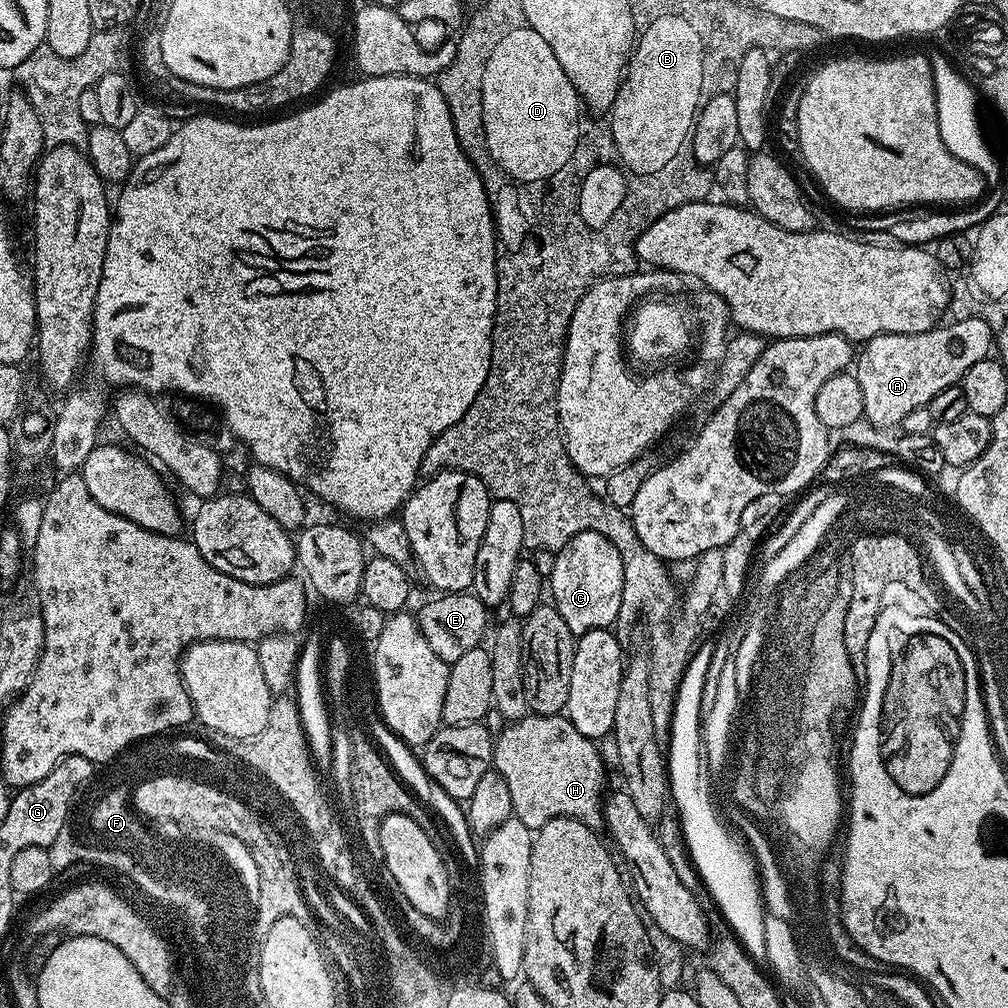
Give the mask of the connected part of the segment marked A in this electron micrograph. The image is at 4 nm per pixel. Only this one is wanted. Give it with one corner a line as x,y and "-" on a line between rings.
977,314
970,318
966,318
965,321
952,320
951,322
945,323
943,326
937,326
926,330
925,332
919,332
918,334
890,334
889,332
882,333
881,336
876,336
873,340
867,341
863,345
864,348
859,349
858,355
854,360
854,375
858,378
858,386
862,386
862,402
864,403
864,420
867,423
872,423
876,428
893,428
895,429
902,422
902,418
906,418
906,414
910,414
910,410
918,410
919,408
931,405
932,399
935,396
943,394
947,388
952,388
961,383
966,374
966,370
970,370
970,366
974,366
974,362
985,359
989,355
988,347
993,347
994,344
994,328
991,328
986,321
983,320
983,315

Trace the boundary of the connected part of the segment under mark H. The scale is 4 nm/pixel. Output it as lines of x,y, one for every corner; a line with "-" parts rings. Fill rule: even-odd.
529,714
521,720
509,723
492,745
492,763
494,770
506,778
506,786
510,786
510,802
512,815
521,820
530,829
537,829
555,816
569,816
581,820
593,830
605,827
604,820
604,760
600,757
597,741
586,734
578,734
568,721
567,715
538,716

